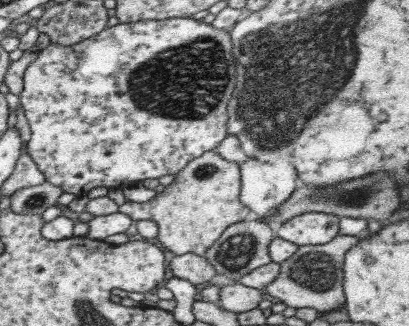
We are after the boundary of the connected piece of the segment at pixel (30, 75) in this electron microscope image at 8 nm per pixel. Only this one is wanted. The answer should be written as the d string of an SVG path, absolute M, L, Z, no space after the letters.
M192 17L166 18L163 20L144 20L118 23L105 27L101 32L76 42L70 46L51 44L38 50L37 57L29 63L22 75L22 90L18 95L18 104L23 109L23 116L29 125L30 137L25 144L26 151L36 164L45 181L72 196L87 194L92 188L123 188L141 184L147 179L158 179L165 174L176 175L189 161L212 150L225 138L227 130L227 102L235 86L235 60L231 56L232 46L228 30L213 28L210 24Z

